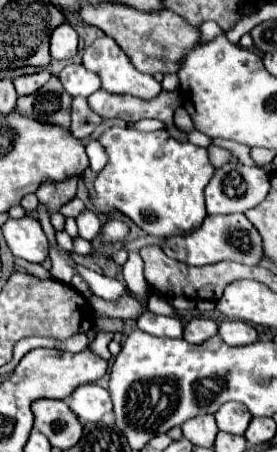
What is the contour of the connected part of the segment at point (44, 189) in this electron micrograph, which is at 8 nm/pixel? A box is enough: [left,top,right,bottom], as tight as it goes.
[37,178,77,214]

